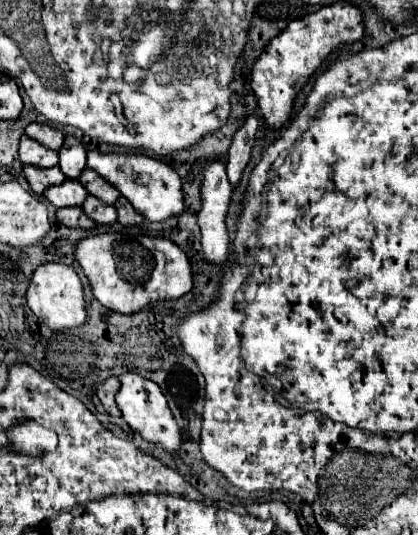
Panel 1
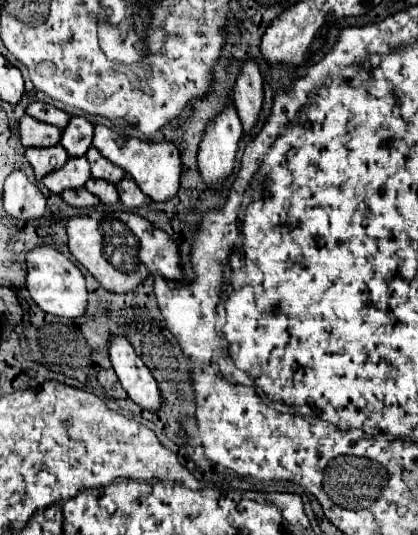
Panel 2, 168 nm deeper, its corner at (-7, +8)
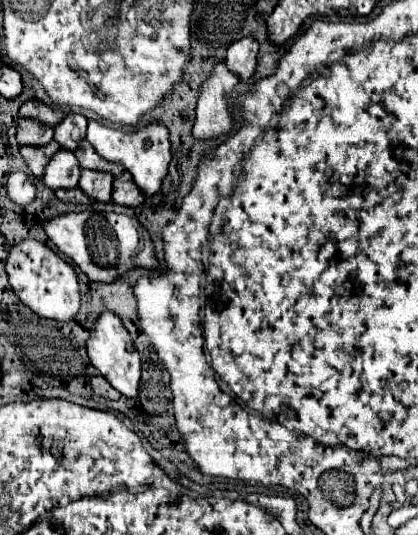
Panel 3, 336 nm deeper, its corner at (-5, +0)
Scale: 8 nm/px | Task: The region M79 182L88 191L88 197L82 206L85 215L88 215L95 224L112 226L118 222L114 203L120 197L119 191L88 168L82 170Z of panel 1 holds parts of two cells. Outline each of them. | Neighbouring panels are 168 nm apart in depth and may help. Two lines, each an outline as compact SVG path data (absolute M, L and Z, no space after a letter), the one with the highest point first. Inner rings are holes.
M85 168L82 170L79 182L88 191L88 194L97 197L97 200L105 203L105 205L114 205L120 197L119 191L113 185L107 183L106 179L103 179L91 169Z
M88 194L83 203L83 212L89 216L95 224L112 226L118 222L118 216L114 205L105 205L97 200L97 197Z

